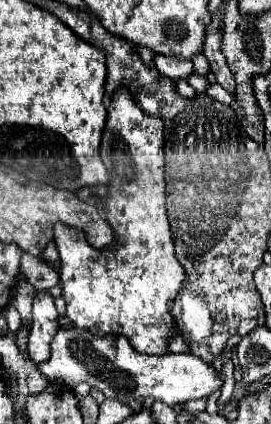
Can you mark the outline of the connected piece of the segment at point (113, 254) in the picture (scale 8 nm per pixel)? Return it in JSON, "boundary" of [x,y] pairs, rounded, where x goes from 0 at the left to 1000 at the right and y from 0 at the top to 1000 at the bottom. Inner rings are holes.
{"boundary":[[[443,208],[399,250],[399,283],[376,316],[369,344],[376,382],[406,406],[406,439],[391,443],[391,519],[428,547],[428,571],[406,585],[339,585],[303,542],[258,538],[229,524],[199,533],[199,571],[221,594],[221,670],[244,708],[244,745],[280,774],[347,783],[347,792],[465,792],[502,830],[598,840],[620,830],[627,797],[657,788],[642,745],[627,741],[635,712],[657,698],[679,665],[679,627],[657,618],[642,594],[642,566],[627,524],[613,509],[613,458],[605,458],[605,288],[590,278],[531,269],[480,217]]]}

